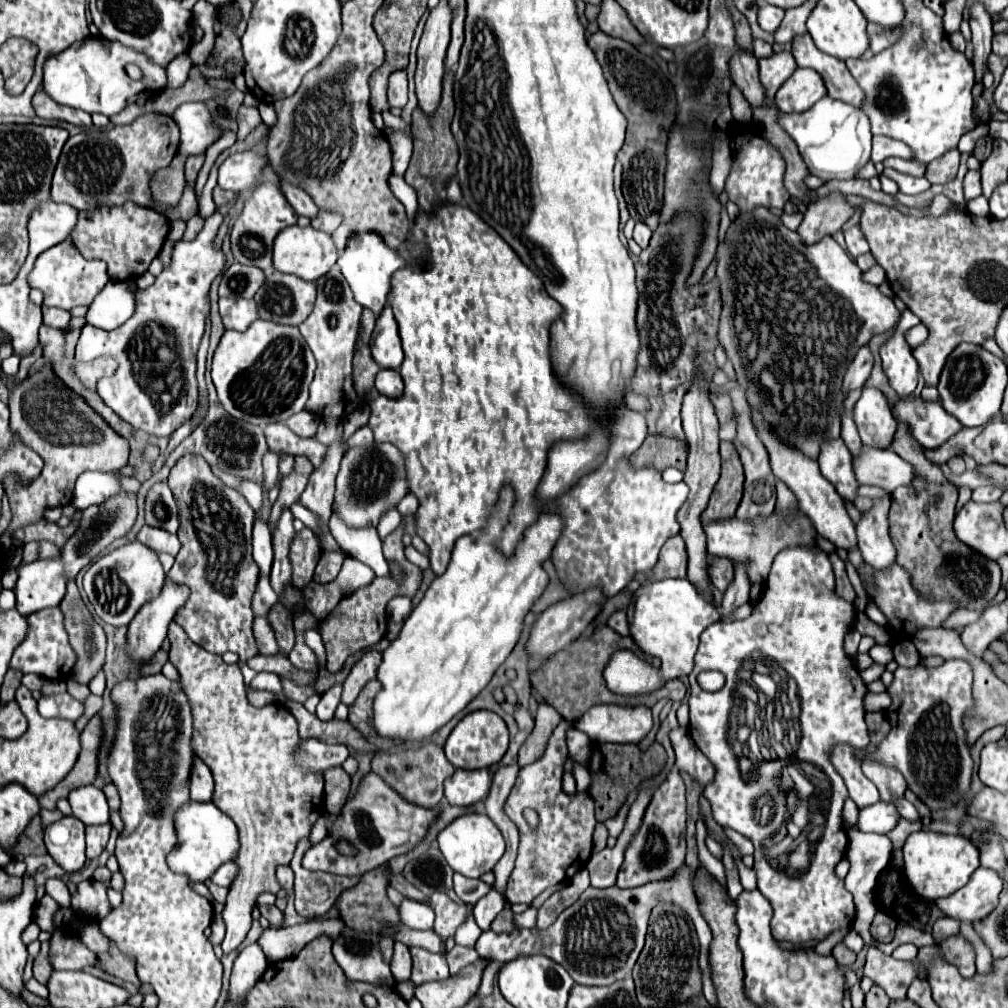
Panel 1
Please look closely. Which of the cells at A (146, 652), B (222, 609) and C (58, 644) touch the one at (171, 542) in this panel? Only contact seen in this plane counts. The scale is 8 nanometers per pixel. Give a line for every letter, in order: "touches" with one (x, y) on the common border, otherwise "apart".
A: apart
B: touches (179, 544)
C: apart

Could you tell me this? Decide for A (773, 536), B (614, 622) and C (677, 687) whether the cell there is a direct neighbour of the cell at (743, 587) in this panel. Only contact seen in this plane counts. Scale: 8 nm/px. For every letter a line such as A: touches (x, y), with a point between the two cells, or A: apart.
A: touches (747, 569)
B: apart
C: apart

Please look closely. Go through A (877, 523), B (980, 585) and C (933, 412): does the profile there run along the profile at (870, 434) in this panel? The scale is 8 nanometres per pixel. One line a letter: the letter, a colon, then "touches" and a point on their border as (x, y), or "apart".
A: apart
B: touches (894, 433)
C: touches (893, 413)

